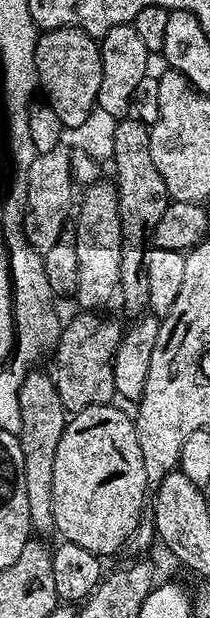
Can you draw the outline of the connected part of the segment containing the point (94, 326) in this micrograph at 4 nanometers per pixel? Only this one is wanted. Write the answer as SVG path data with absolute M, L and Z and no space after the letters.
M83 310L64 323L59 345L53 350L55 372L53 379L61 394L61 402L68 413L74 414L89 406L112 403L117 393L113 382L113 362L124 329L111 316L95 310Z

